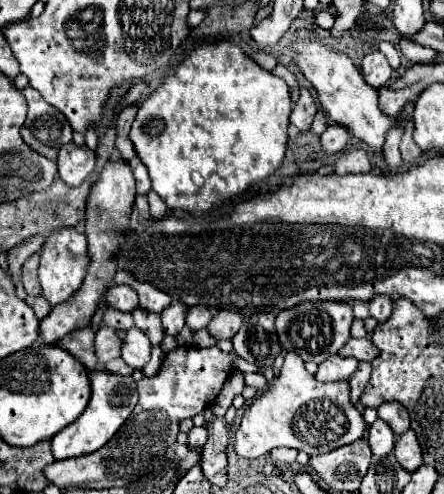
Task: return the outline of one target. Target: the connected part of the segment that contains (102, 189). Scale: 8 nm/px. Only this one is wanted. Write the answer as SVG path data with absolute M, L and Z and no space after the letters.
M108 161L106 167L100 171L96 183L90 187L88 203L86 203L86 237L88 237L88 255L92 259L88 267L88 275L84 279L84 285L80 291L72 295L70 301L56 305L42 321L40 321L40 337L44 339L46 345L56 345L64 335L84 329L90 325L90 319L98 307L100 295L104 289L112 285L116 265L112 261L116 247L120 247L120 237L124 237L124 231L130 225L130 213L134 205L136 189L134 189L134 177L132 177L132 167L126 161Z

